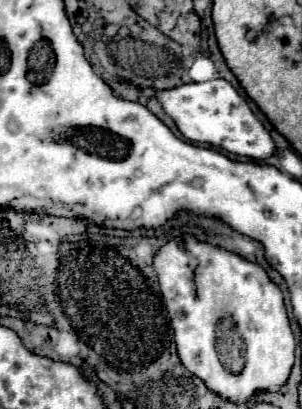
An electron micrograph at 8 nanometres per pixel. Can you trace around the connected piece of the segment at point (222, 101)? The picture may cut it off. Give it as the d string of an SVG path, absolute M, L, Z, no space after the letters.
M214 78L196 84L182 84L178 88L164 92L156 92L150 88L142 92L146 96L158 98L162 102L164 112L176 122L182 136L192 142L208 144L212 148L220 148L236 156L250 156L252 160L266 160L276 150L272 136L248 108L248 102L224 78Z

